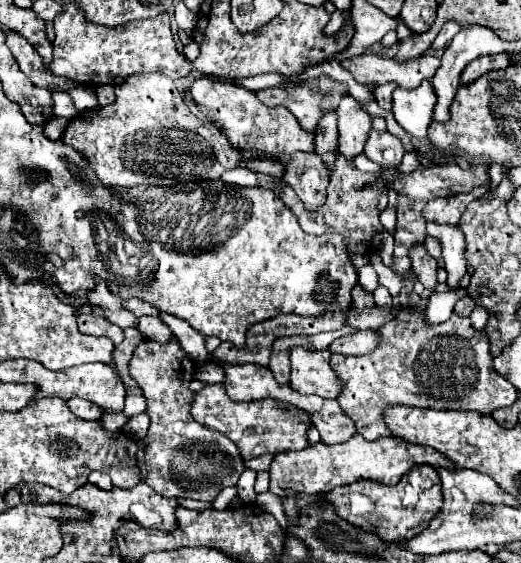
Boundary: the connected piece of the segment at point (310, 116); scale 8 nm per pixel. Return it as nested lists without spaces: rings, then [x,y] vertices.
[[[316,77],[316,79],[306,79],[298,87],[270,87],[270,89],[260,89],[256,91],[256,97],[266,105],[266,107],[276,107],[282,105],[290,109],[290,113],[300,121],[300,125],[316,133],[318,119],[326,111],[336,111],[342,95],[348,95],[348,85],[332,81],[328,77]]]

